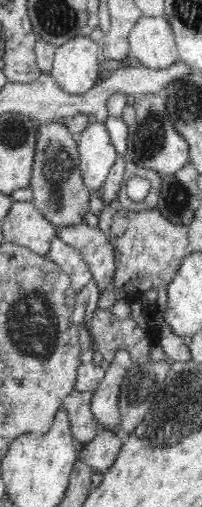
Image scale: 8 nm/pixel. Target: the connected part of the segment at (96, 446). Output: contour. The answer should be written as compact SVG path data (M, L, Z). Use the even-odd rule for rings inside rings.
M103 426L93 439L80 446L79 457L83 462L88 463L93 471L104 474L106 469L115 461L122 442L118 432Z

